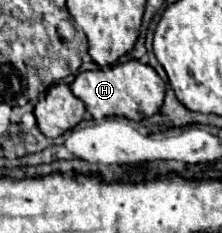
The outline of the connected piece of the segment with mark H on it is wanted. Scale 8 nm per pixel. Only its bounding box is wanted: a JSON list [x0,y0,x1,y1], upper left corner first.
[70,60,164,120]

